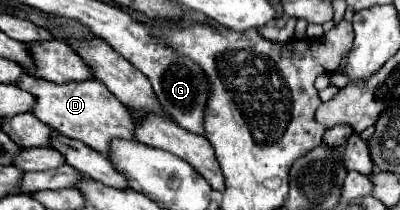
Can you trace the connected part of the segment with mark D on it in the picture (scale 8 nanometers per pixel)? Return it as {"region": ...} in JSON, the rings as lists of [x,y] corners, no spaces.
{"region":[[[24,75],[18,81],[18,87],[36,97],[36,109],[32,109],[32,113],[40,117],[40,121],[52,125],[58,133],[66,137],[86,143],[88,147],[92,147],[102,155],[110,155],[112,139],[134,139],[134,133],[140,125],[140,121],[132,117],[128,107],[116,101],[116,97],[112,97],[108,87],[98,79],[58,85],[48,79]]]}

